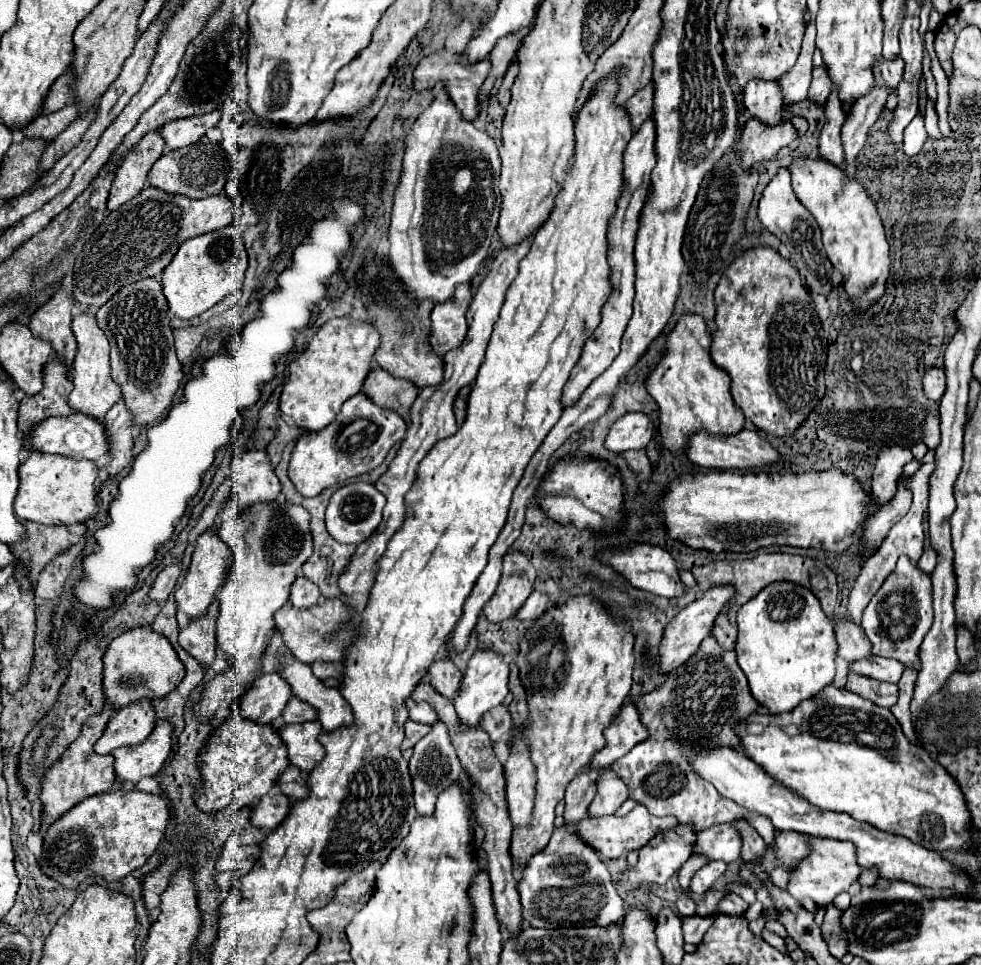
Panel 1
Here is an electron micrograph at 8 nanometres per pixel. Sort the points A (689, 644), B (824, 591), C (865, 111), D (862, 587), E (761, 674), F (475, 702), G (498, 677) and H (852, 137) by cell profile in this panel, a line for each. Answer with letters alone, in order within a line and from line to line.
A
B
C H
D
E
F G

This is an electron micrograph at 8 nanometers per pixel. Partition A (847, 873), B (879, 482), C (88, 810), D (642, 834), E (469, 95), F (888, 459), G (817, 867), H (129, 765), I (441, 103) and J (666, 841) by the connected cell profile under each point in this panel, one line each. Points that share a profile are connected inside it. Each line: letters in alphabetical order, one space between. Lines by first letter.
A G
B F
C
D
E
H
I
J

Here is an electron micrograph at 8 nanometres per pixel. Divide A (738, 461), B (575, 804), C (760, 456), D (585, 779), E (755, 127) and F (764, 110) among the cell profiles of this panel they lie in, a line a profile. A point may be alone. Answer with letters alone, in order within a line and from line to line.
A C
B D
E
F

